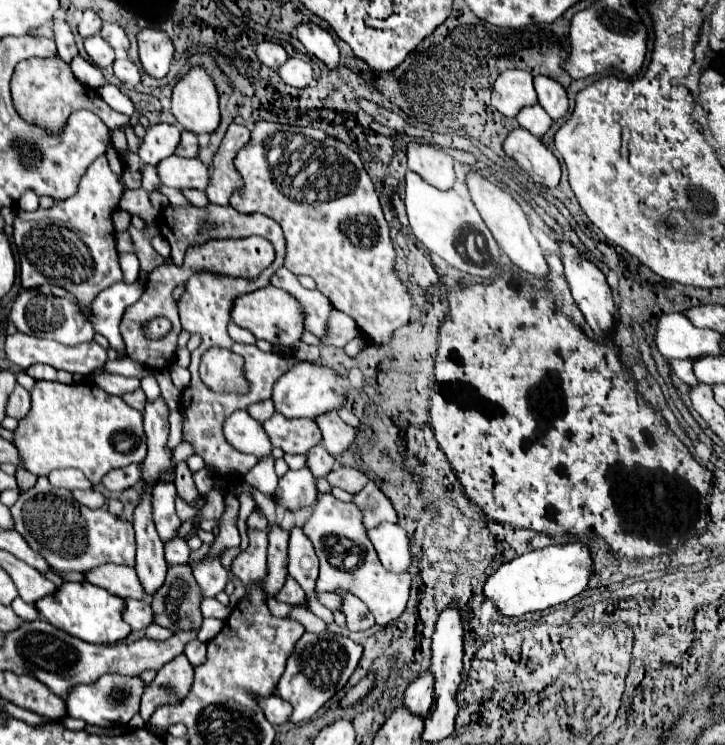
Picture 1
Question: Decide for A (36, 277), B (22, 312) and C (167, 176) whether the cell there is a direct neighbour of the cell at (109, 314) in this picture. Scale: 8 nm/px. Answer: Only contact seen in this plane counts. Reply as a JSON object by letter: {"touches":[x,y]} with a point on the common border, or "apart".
{"A":{"touches":[99,293]},"B":{"touches":[90,322]},"C":"apart"}

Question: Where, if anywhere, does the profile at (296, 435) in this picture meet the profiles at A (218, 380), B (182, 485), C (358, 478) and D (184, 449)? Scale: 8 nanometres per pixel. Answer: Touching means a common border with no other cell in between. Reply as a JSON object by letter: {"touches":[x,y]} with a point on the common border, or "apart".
{"A":"apart","B":"apart","C":"apart","D":"apart"}

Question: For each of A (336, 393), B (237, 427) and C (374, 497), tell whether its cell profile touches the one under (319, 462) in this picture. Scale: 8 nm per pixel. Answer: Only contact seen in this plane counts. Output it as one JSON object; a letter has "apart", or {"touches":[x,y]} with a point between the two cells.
{"A":"apart","B":"apart","C":"apart"}

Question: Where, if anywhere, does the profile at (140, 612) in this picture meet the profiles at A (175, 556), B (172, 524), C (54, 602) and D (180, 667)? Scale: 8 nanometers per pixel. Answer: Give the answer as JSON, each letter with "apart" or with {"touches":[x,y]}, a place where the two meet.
{"A":"apart","B":"apart","C":{"touches":[123,616]},"D":"apart"}

